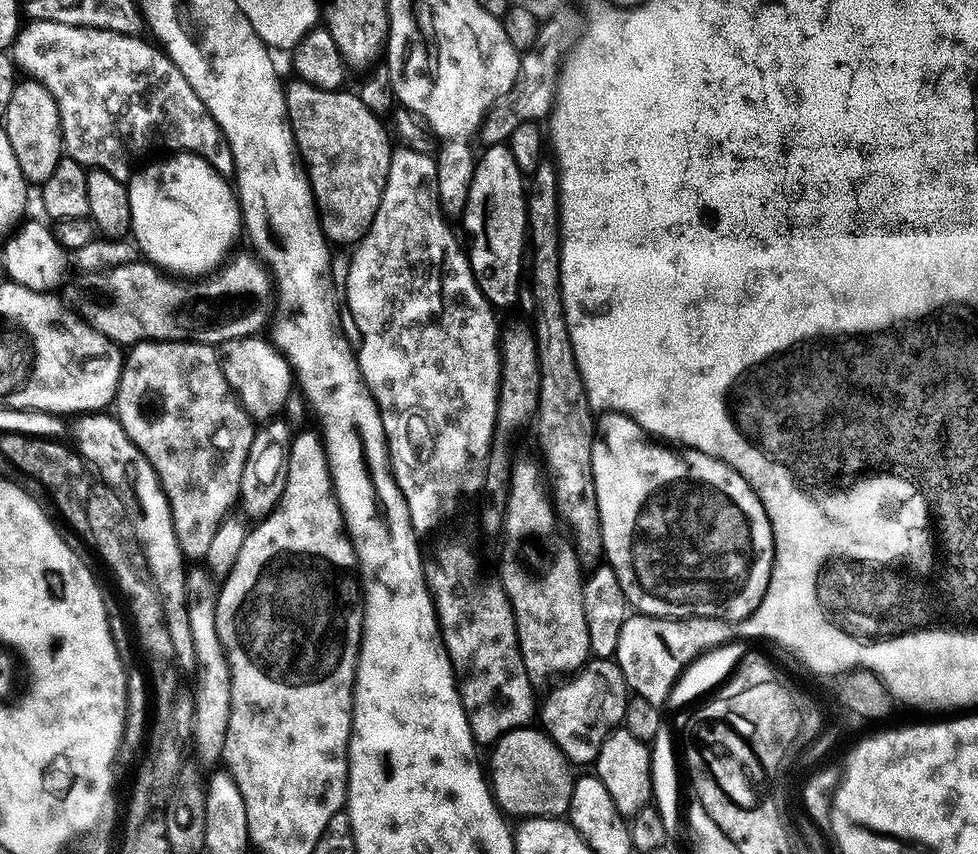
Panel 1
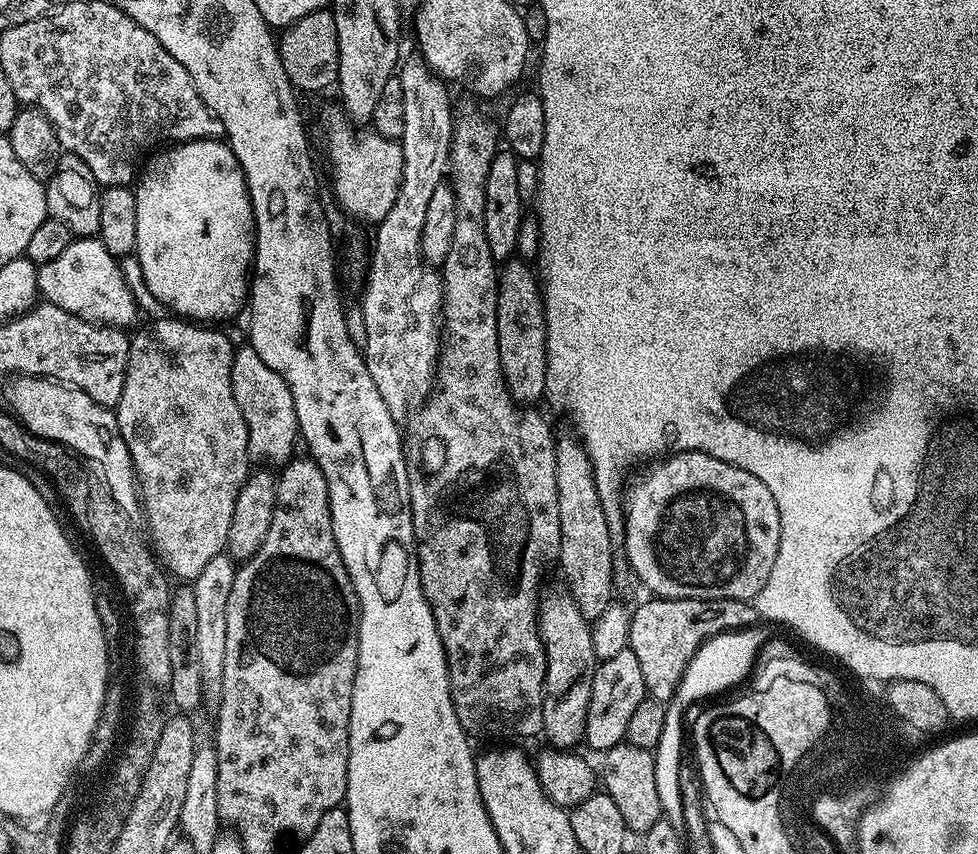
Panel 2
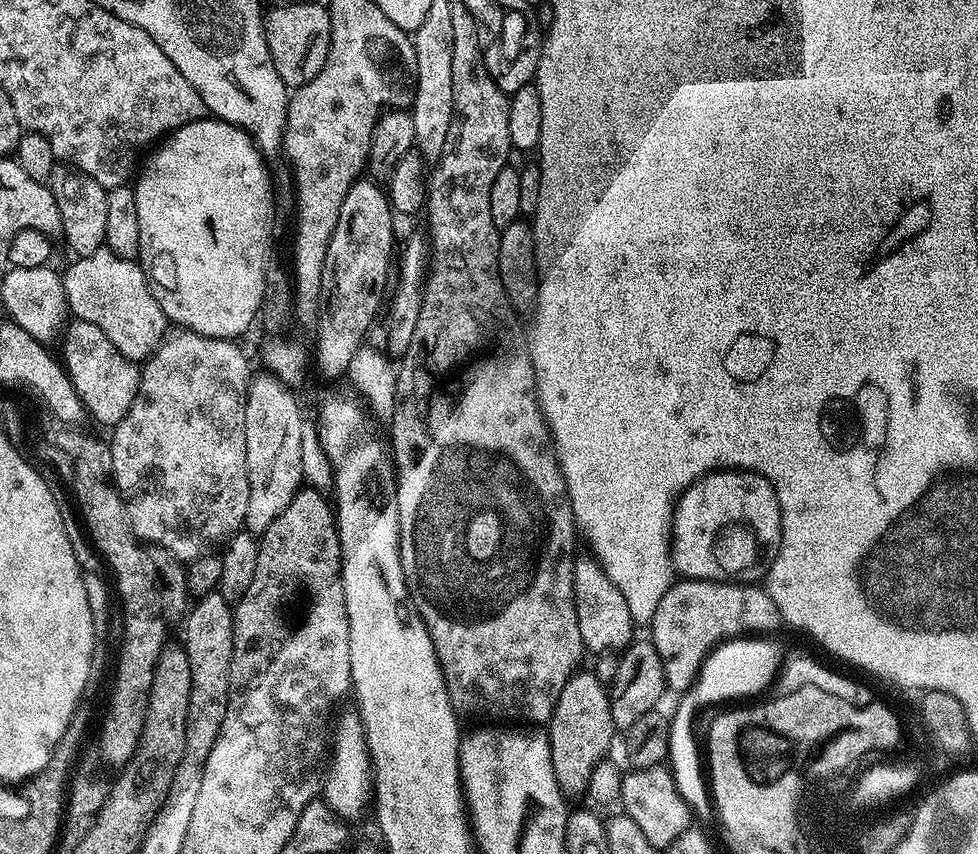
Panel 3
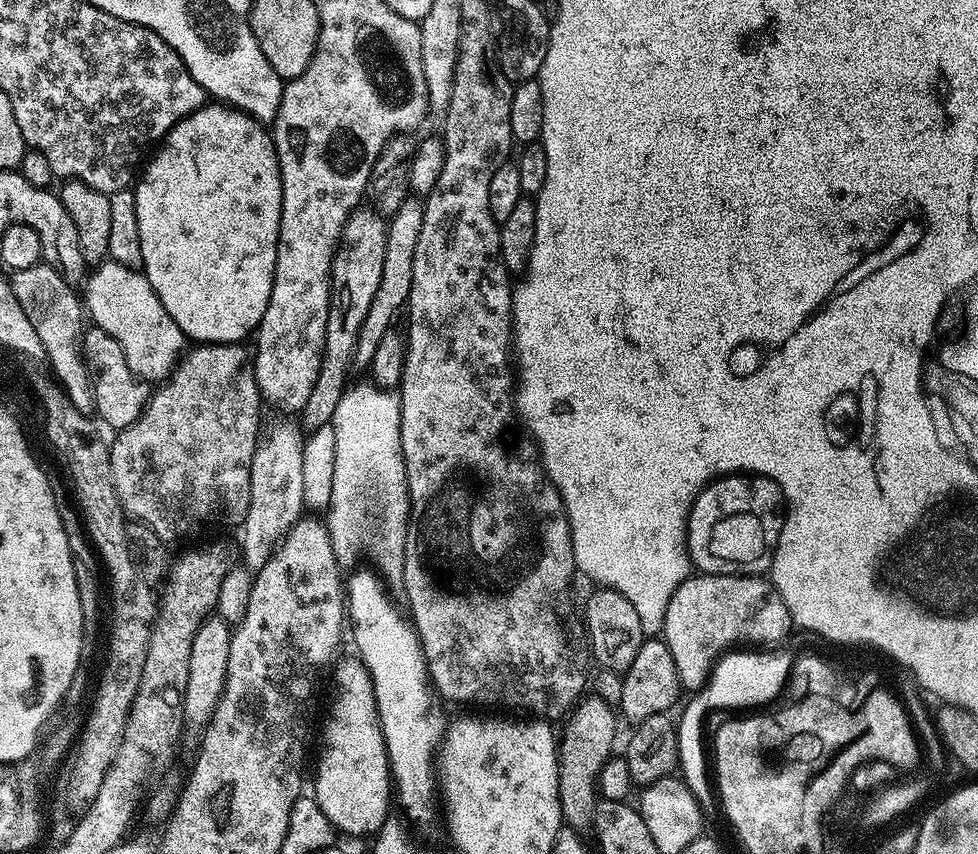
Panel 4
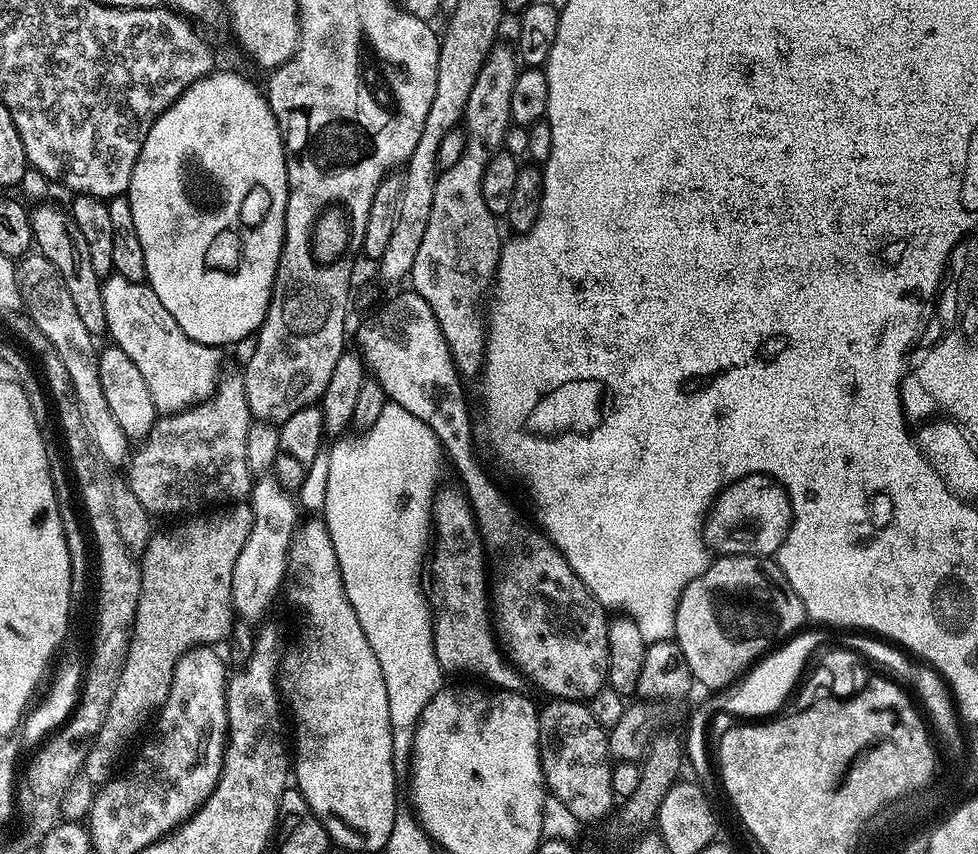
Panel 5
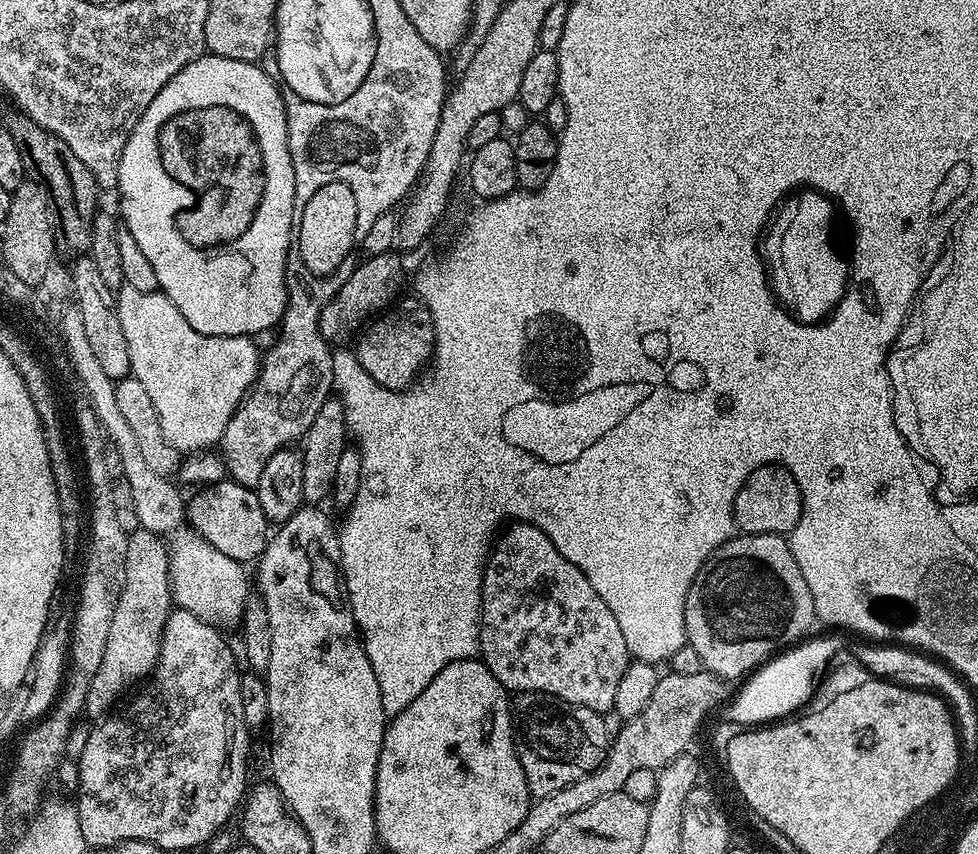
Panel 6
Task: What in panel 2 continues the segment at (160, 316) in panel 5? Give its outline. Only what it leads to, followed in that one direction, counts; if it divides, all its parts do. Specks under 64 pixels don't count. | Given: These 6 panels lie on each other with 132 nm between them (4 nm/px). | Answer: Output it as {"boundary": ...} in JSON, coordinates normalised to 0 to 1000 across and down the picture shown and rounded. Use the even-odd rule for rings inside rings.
{"boundary":[[[78,279],[59,302],[40,310],[37,324],[40,345],[72,368],[111,384],[131,386],[139,375],[139,351],[135,337],[123,320],[120,301],[111,297],[101,279]]]}

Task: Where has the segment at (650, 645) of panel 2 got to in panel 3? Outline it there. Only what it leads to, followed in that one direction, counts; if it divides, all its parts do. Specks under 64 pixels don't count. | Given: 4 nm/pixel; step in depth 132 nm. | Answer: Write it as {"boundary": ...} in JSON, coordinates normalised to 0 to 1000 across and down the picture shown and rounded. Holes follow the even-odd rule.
{"boundary":[[[692,678],[677,696],[677,705],[673,705],[673,714],[669,714],[669,724],[665,728],[667,745],[665,753],[673,761],[679,781],[679,799],[684,811],[698,813],[712,799],[716,781],[724,772],[729,759],[766,742],[789,742],[799,734],[798,715],[780,687],[769,681],[737,681],[735,679]]]}

